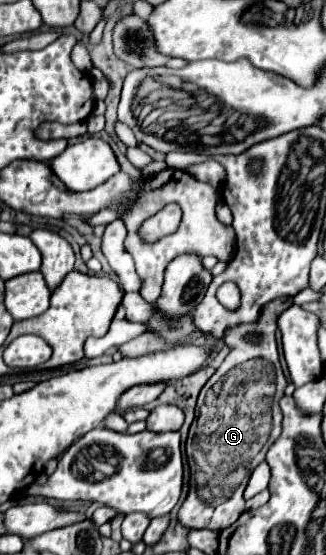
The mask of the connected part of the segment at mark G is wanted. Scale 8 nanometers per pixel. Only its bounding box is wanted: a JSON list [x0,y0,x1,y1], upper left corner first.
[179,297,293,533]

